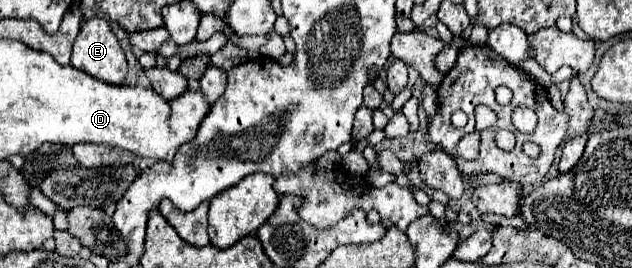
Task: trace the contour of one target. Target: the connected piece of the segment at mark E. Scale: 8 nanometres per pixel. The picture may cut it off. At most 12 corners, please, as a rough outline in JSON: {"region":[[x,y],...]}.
{"region":[[86,19],[72,67],[124,83],[126,57],[108,23]]}

